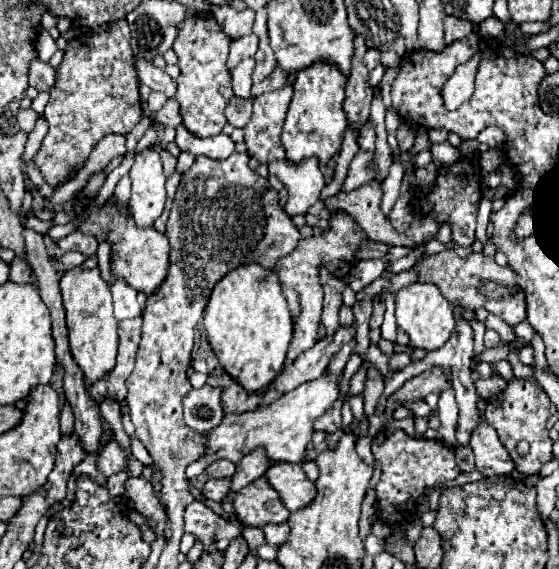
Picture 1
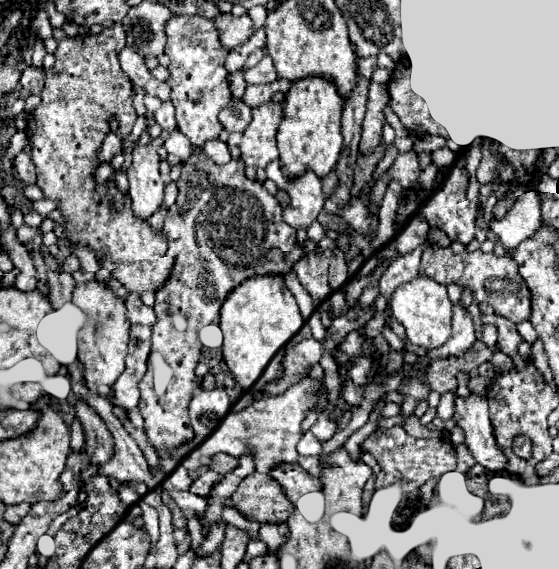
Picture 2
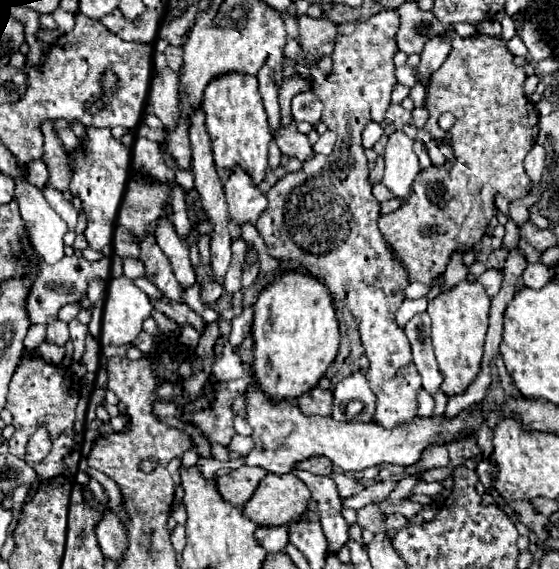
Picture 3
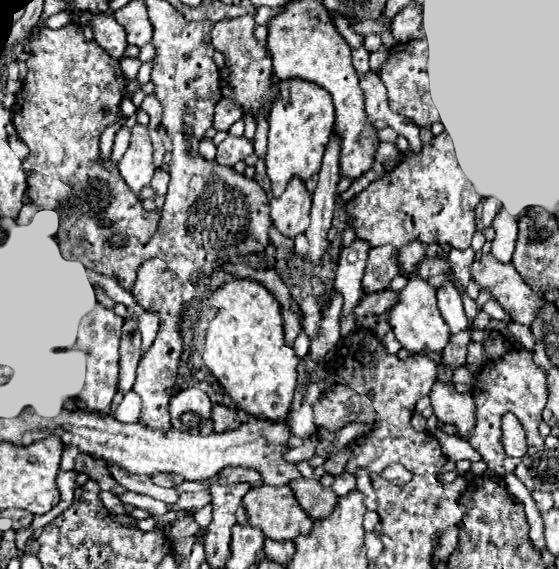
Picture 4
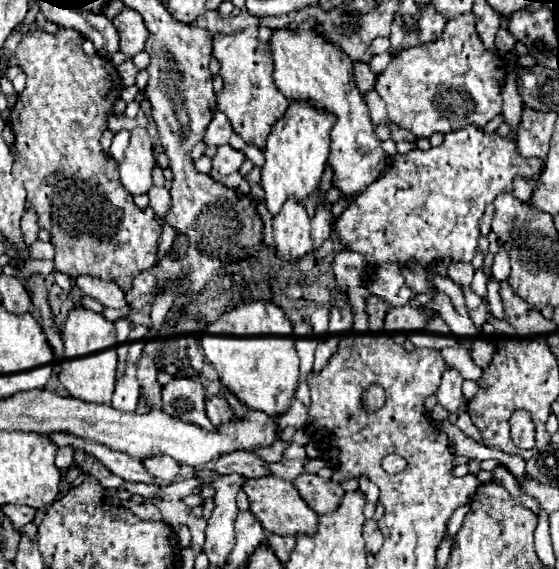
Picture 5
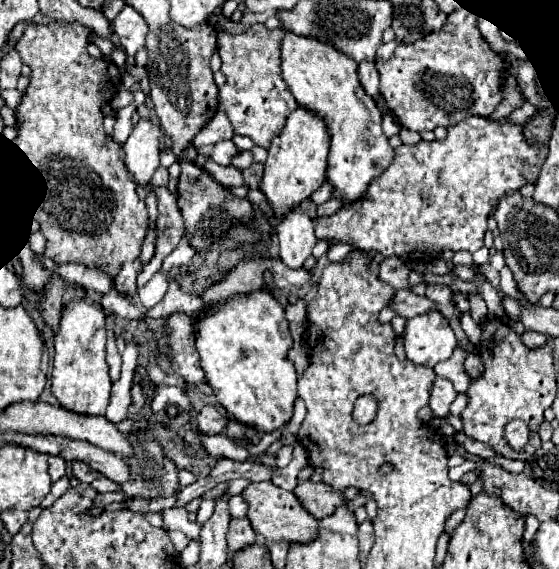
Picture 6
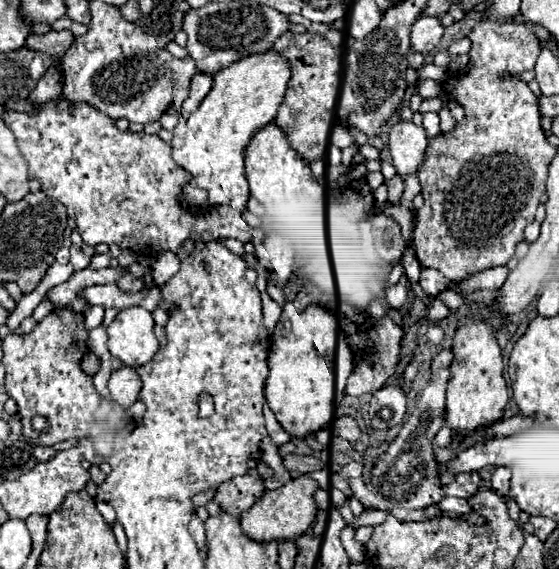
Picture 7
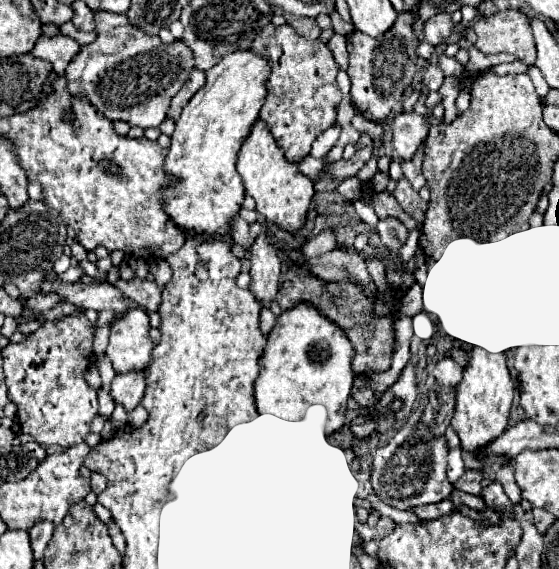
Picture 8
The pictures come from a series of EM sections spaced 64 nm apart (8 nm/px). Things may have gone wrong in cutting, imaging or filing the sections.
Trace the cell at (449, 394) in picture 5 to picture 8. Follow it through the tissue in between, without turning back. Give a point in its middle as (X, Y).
(127, 389)

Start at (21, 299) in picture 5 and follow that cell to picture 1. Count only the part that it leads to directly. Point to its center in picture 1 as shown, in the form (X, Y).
(20, 272)

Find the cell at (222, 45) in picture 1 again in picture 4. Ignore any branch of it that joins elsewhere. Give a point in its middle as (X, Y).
(212, 214)

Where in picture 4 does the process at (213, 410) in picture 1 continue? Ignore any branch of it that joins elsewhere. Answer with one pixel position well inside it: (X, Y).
(191, 400)

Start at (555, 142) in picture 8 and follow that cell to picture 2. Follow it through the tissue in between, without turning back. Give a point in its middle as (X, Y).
(87, 86)

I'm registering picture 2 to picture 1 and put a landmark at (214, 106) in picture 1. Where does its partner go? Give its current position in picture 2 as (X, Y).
(213, 110)

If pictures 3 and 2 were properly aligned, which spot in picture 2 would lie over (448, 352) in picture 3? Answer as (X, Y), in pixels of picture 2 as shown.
(110, 360)

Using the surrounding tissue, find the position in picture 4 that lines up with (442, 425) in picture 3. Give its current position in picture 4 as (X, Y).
(113, 435)

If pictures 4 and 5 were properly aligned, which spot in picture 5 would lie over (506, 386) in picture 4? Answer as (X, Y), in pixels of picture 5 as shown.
(516, 381)

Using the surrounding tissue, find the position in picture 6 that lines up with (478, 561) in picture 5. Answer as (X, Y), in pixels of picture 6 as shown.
(473, 565)

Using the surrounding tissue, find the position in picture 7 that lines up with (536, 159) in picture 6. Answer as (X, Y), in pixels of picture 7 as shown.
(24, 153)

